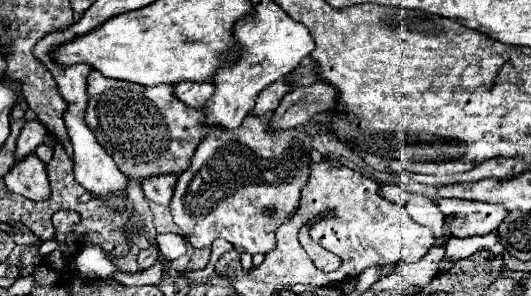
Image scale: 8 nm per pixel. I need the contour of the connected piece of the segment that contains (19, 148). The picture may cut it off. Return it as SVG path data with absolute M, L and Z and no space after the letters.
M32 120L32 122L26 122L26 126L22 128L18 140L16 140L16 162L34 154L36 148L44 142L46 138L46 128L38 122L38 120Z

